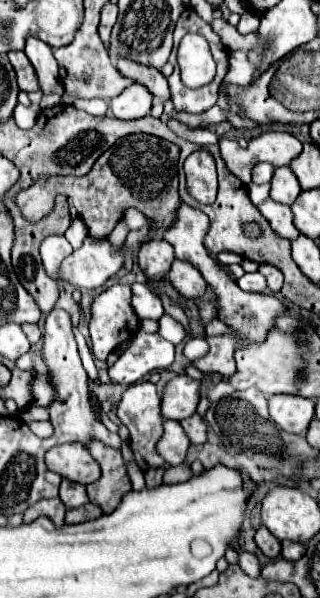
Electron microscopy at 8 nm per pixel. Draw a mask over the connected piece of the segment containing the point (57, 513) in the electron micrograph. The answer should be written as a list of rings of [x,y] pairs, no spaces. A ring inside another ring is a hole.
[[[51,498],[51,500],[39,500],[37,504],[29,506],[25,510],[25,516],[23,516],[23,522],[33,522],[37,520],[39,516],[47,516],[53,520],[55,526],[63,526],[63,518],[65,518],[65,504],[59,500],[59,498]]]

